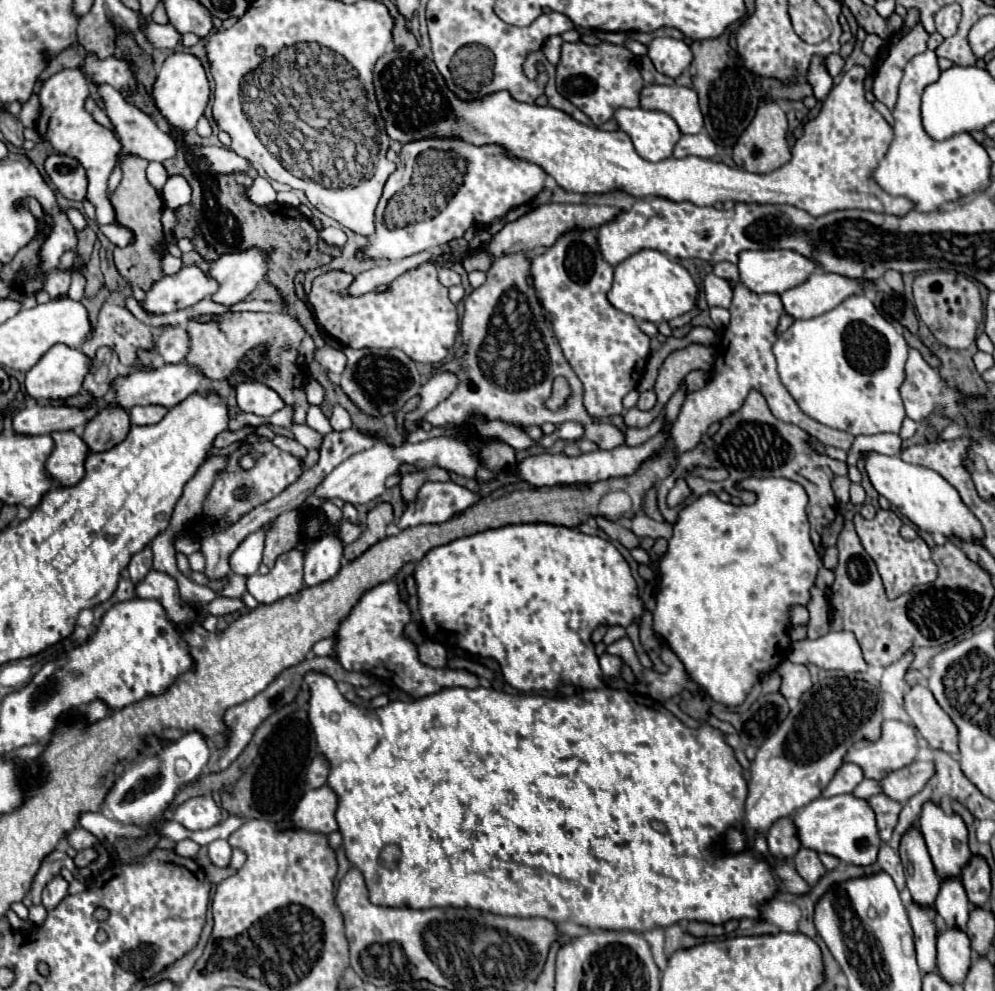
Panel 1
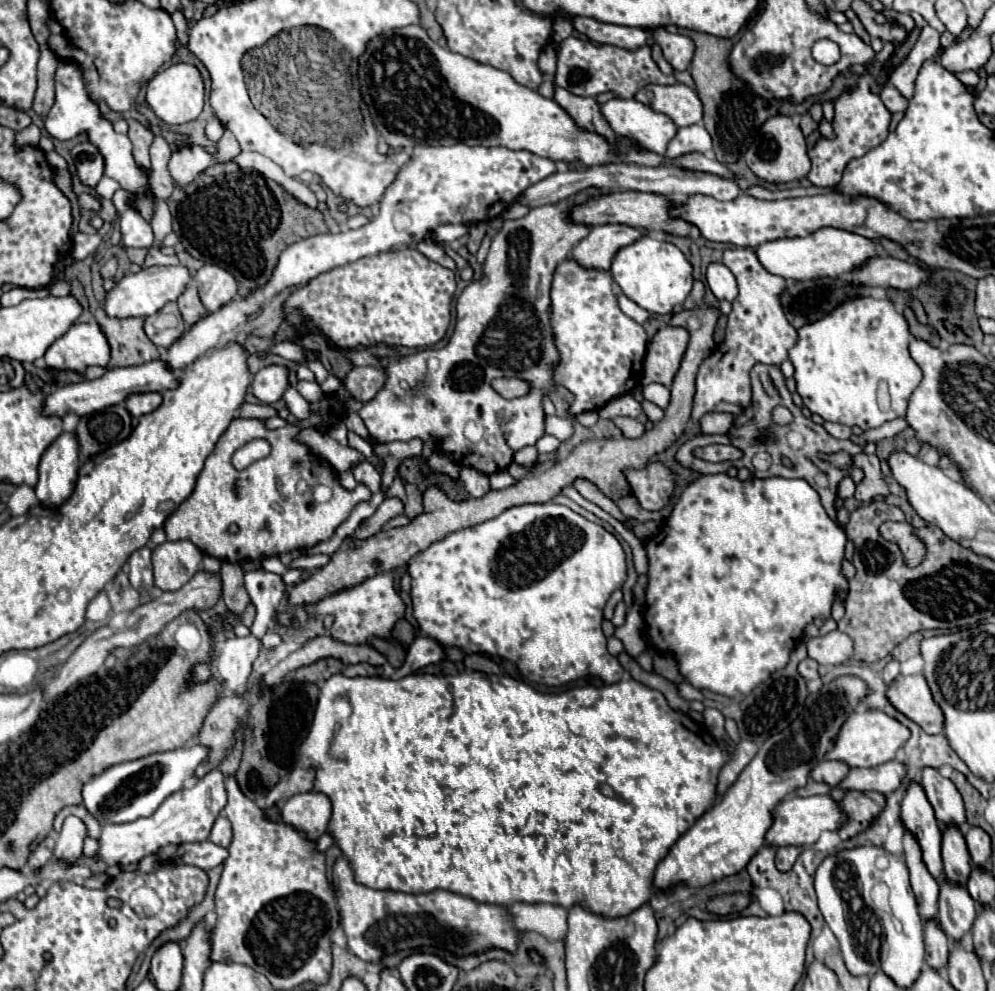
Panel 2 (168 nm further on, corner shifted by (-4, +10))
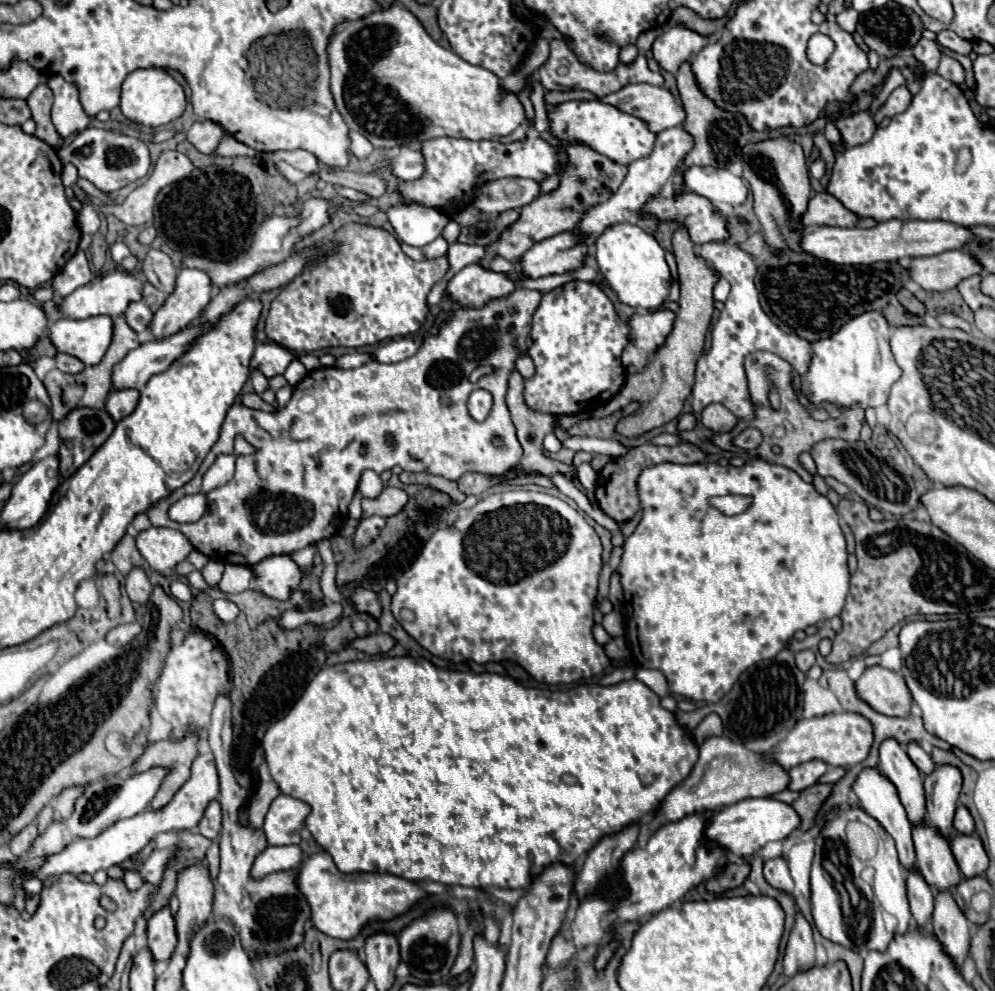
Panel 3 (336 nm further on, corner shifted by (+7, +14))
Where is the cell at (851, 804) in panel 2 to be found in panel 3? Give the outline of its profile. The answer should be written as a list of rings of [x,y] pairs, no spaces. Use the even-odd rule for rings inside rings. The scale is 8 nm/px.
[[[814,784],[810,788],[804,788],[800,792],[800,798],[796,802],[792,802],[794,810],[800,814],[802,824],[800,830],[810,830],[816,822],[816,814],[820,810],[820,806],[826,802],[826,798],[832,794],[832,786],[828,784]]]

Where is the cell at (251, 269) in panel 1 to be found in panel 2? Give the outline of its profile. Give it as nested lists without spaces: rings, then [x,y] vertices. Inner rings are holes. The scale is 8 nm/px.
[[[205,264],[197,270],[193,282],[199,288],[199,296],[207,312],[215,312],[221,304],[233,300],[239,288],[237,280],[233,280],[233,276],[229,276],[223,268],[217,268],[217,264]]]

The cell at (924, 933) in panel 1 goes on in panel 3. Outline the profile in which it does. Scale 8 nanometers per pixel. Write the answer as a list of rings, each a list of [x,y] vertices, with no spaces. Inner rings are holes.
[[[866,768],[866,770],[860,772],[860,776],[858,776],[858,780],[854,782],[852,788],[854,788],[854,794],[858,796],[862,808],[864,808],[872,818],[876,818],[876,820],[882,824],[882,828],[894,838],[896,850],[898,850],[898,856],[900,856],[900,864],[902,864],[908,872],[910,872],[910,868],[916,868],[916,854],[914,854],[914,844],[912,844],[912,836],[910,836],[912,824],[908,822],[906,810],[904,810],[904,806],[900,804],[898,794],[896,794],[896,788],[892,786],[892,782],[886,780],[880,770]]]

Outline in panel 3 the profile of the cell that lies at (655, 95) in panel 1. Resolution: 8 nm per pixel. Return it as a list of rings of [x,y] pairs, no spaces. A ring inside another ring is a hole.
[[[630,84],[614,94],[608,94],[604,102],[646,120],[648,128],[656,134],[680,126],[686,118],[682,104],[676,102],[672,92],[664,86]]]

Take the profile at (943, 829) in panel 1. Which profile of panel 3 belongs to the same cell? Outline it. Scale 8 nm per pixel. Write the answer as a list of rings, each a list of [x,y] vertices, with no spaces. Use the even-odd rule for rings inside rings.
[[[908,744],[906,752],[910,756],[910,760],[914,762],[914,766],[926,776],[926,772],[932,772],[936,768],[936,764],[932,762],[932,758],[918,746],[918,744]]]

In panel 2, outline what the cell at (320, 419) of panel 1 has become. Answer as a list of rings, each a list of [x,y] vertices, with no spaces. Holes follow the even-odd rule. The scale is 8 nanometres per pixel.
[[[297,382],[297,392],[307,400],[307,402],[317,402],[321,400],[323,392],[317,382]]]

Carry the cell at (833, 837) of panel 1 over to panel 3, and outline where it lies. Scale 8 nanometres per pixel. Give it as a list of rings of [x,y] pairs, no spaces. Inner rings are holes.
[[[748,798],[718,810],[706,828],[706,838],[708,844],[724,846],[730,854],[748,858],[768,842],[788,838],[792,830],[798,830],[798,824],[800,824],[800,816],[798,812],[794,812],[790,804],[780,802],[776,798]]]

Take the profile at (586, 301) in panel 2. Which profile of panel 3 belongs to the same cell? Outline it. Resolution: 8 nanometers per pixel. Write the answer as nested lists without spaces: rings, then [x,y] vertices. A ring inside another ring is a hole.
[[[572,280],[560,288],[542,294],[540,306],[534,312],[532,334],[528,354],[534,360],[536,374],[524,382],[526,404],[538,412],[548,414],[586,414],[598,406],[604,406],[624,384],[626,370],[622,366],[622,352],[630,342],[630,328],[624,324],[614,310],[610,298],[590,282]]]

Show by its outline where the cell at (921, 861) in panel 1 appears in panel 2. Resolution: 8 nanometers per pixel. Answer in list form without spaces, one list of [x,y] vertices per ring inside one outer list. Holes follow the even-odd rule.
[[[917,780],[907,784],[905,796],[901,800],[901,820],[905,820],[905,826],[917,836],[923,850],[923,860],[929,872],[937,878],[937,872],[943,868],[941,828],[935,818],[935,810],[925,796],[923,784]]]

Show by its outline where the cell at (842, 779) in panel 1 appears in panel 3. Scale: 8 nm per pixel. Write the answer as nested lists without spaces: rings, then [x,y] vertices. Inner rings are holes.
[[[810,760],[804,764],[798,764],[790,770],[790,790],[804,790],[808,786],[812,786],[824,772],[828,770],[828,764],[824,760]]]

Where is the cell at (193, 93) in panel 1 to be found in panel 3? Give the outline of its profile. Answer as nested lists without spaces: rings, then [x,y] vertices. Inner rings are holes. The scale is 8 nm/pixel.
[[[148,68],[148,70],[134,70],[122,84],[122,100],[120,108],[126,118],[140,122],[144,126],[162,126],[182,116],[186,108],[186,96],[182,86],[162,68]]]

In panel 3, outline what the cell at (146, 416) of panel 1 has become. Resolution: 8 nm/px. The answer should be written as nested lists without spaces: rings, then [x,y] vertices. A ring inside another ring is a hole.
[[[132,388],[112,390],[108,394],[108,400],[106,400],[106,410],[118,422],[118,420],[130,416],[130,412],[134,412],[138,400],[140,400],[140,392],[138,390],[132,390]]]

